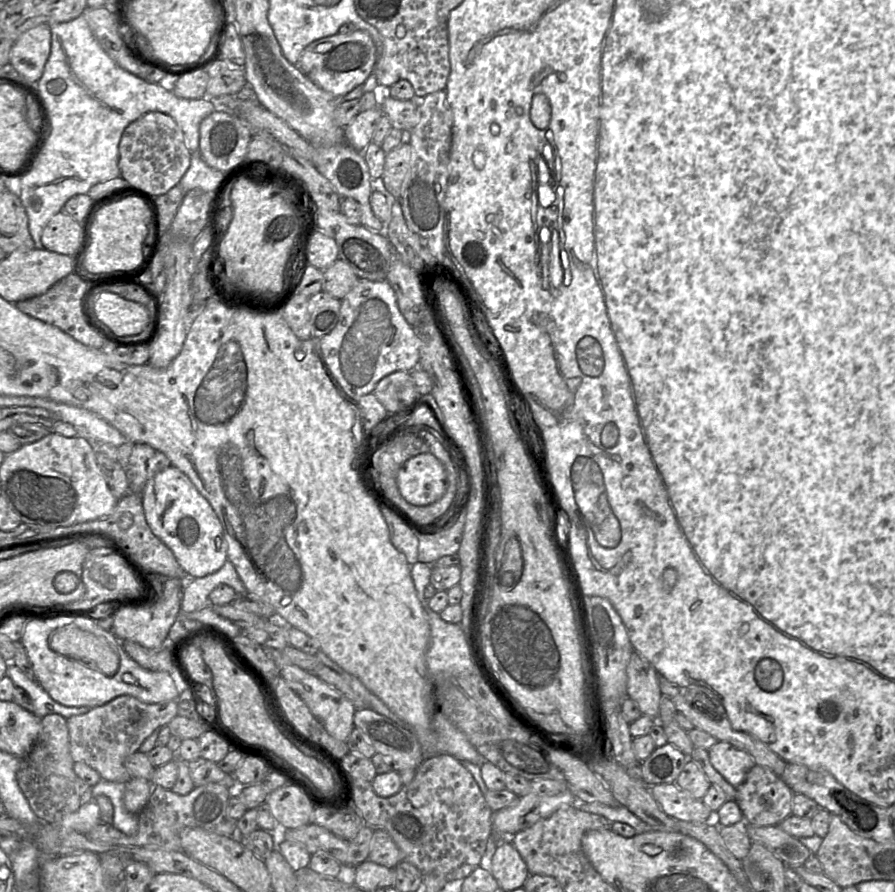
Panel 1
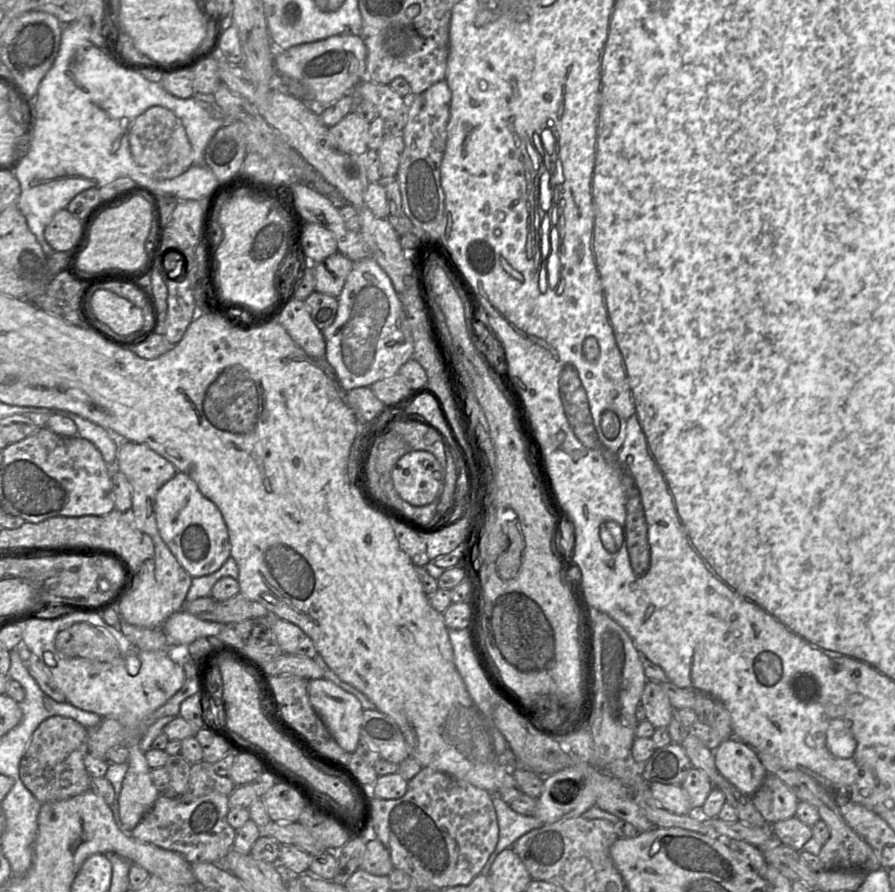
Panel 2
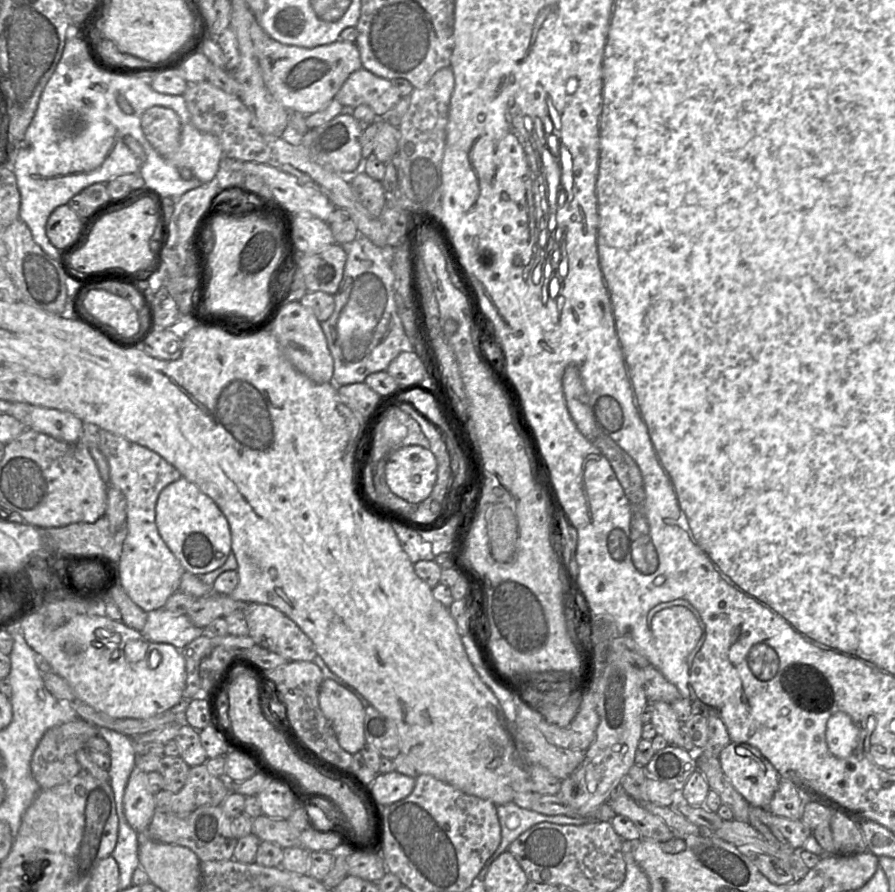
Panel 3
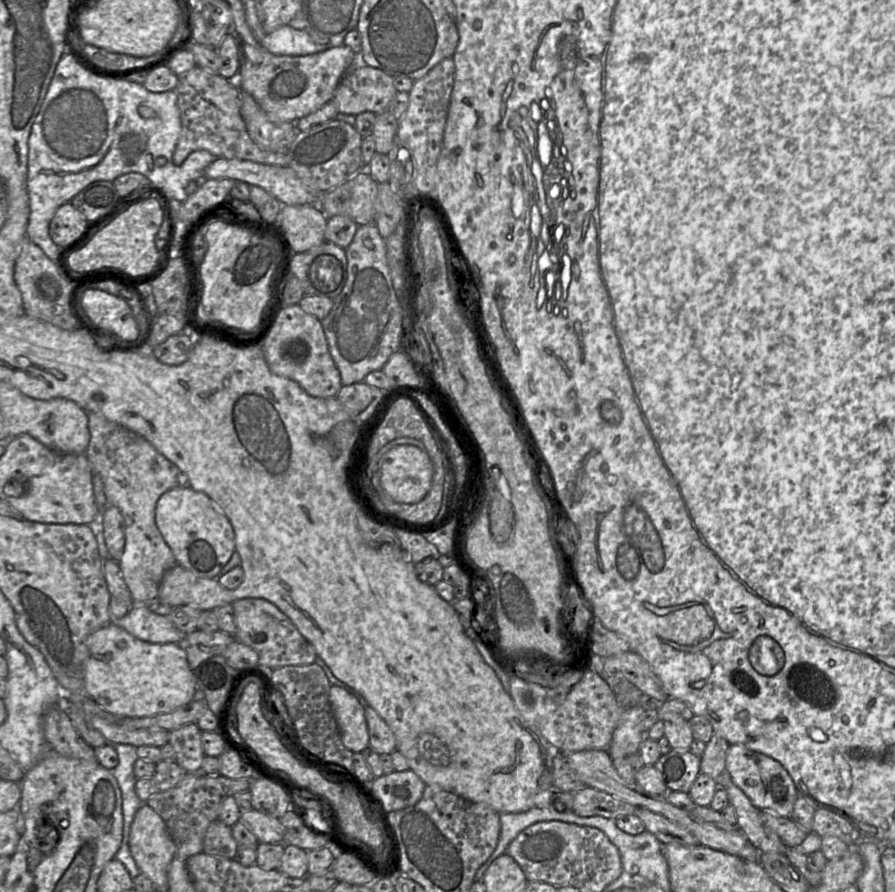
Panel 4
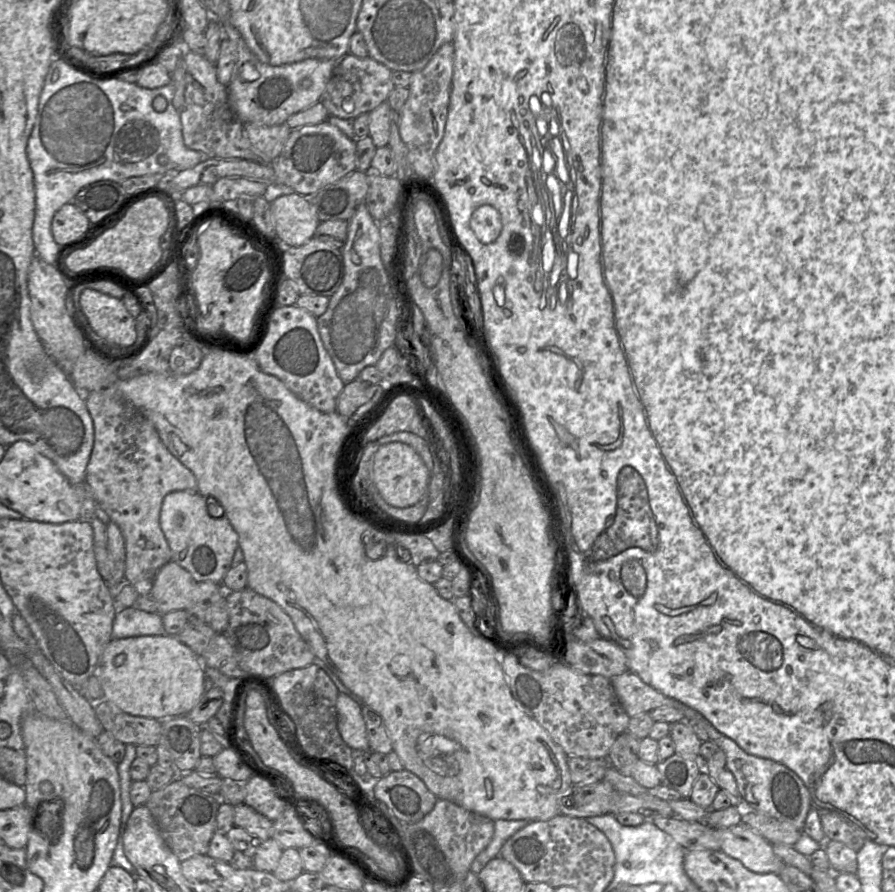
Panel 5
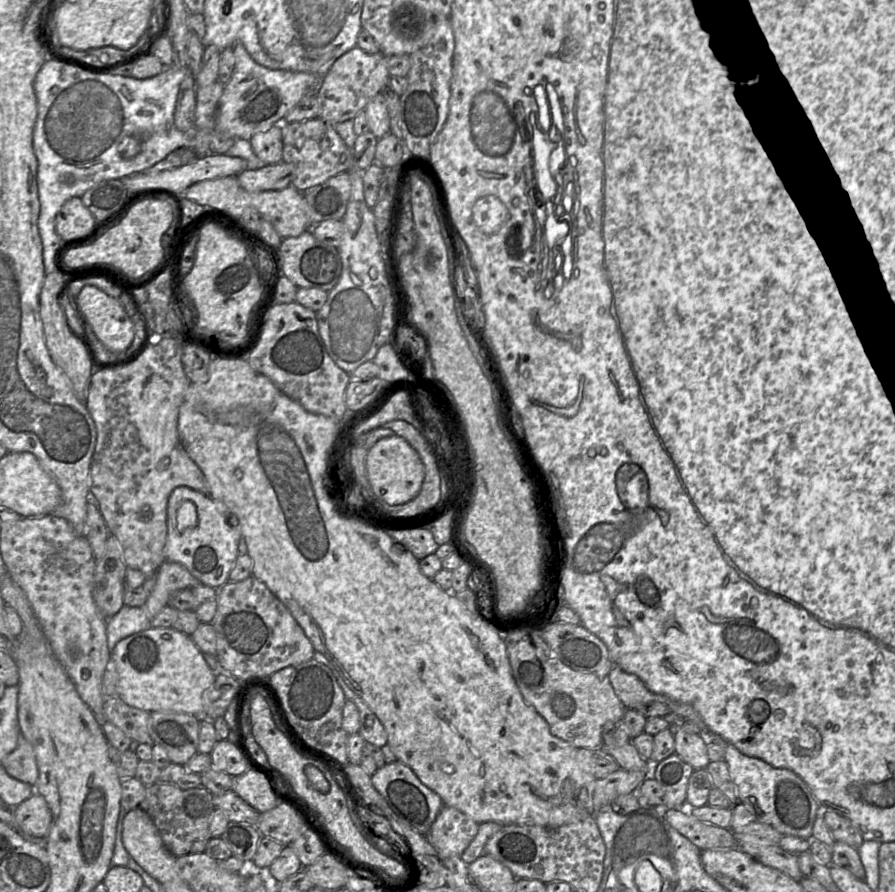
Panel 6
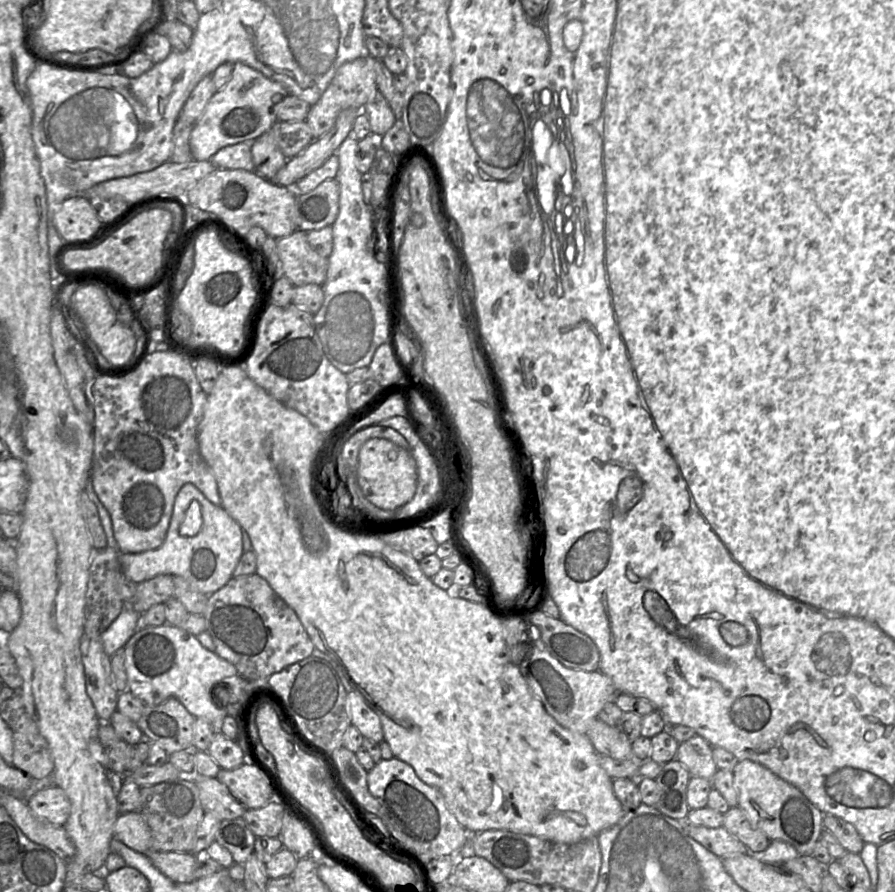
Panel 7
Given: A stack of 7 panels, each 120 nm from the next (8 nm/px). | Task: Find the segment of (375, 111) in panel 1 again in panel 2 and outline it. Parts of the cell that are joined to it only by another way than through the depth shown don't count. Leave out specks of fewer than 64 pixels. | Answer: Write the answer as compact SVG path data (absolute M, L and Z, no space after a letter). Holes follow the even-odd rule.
M351 111L336 125L328 128L331 144L345 153L365 154L368 150L369 125L370 122Z

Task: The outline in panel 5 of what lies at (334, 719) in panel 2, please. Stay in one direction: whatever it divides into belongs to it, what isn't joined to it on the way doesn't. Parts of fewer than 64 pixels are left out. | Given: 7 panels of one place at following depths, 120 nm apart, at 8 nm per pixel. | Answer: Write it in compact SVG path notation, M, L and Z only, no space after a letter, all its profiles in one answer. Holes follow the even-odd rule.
M339 692L337 701L337 728L351 749L369 749L366 724L360 705L348 695Z

